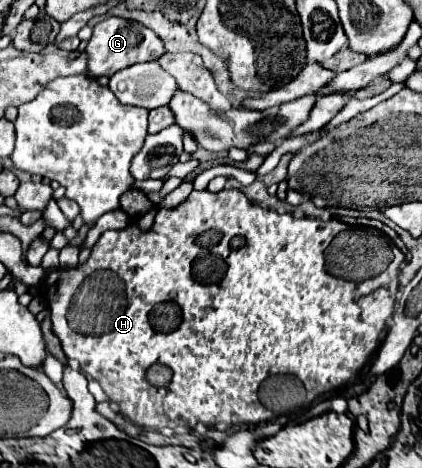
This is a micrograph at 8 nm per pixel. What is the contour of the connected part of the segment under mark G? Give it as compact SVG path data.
M108 17L94 25L94 33L86 45L86 53L88 53L88 65L86 65L84 73L90 79L98 79L98 77L112 77L116 71L126 69L130 65L158 59L164 53L164 45L162 45L160 37L154 31L150 31L148 27L144 27L136 21Z

